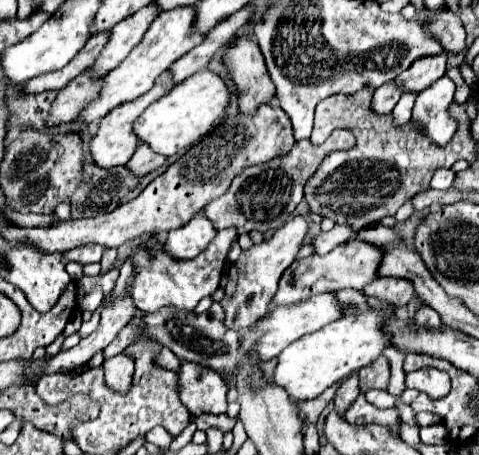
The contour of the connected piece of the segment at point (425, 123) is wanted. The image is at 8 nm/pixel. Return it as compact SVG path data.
M444 74L432 86L418 94L412 118L438 144L446 144L456 132L456 120L448 116L448 104L454 98L454 82Z

